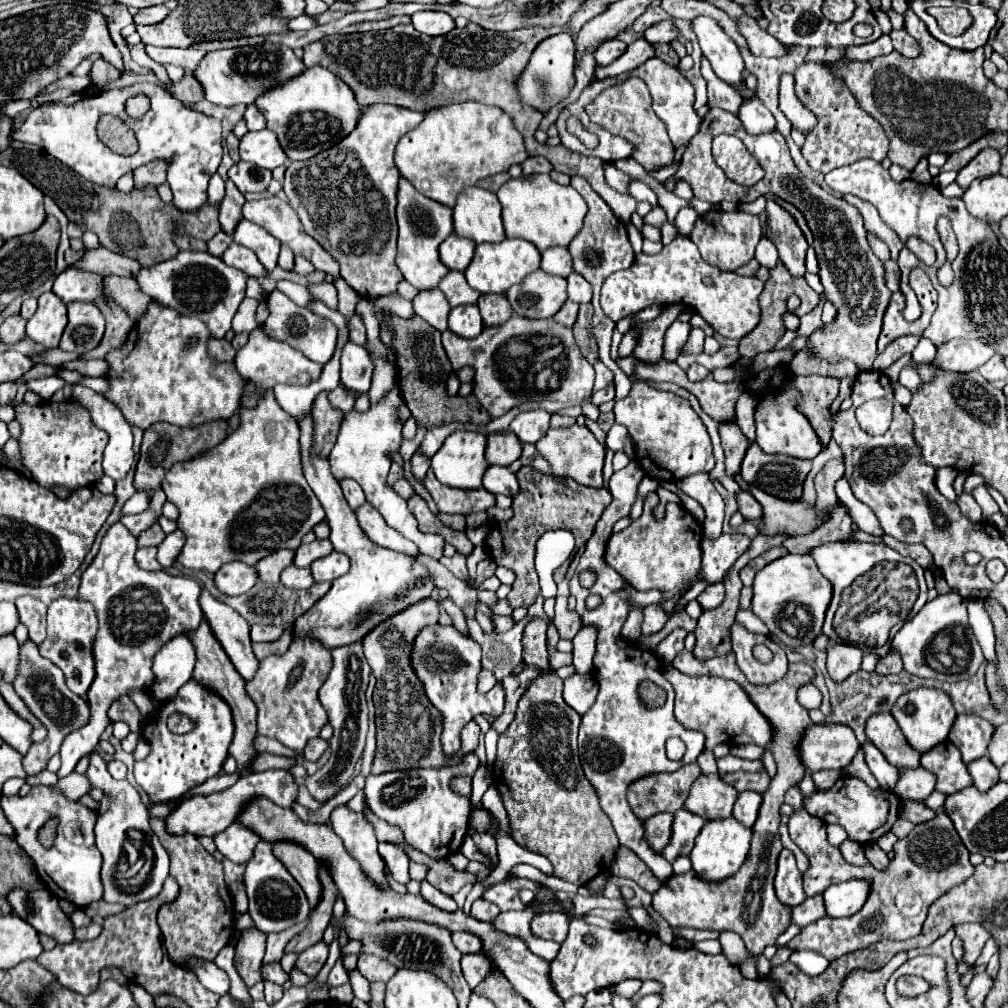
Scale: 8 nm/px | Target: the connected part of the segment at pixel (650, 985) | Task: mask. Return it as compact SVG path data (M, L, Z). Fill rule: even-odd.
M647 980L643 982L641 989L639 990L639 992L637 992L637 994L635 994L635 996L633 996L633 998L631 998L631 1001L637 1003L643 996L647 994L660 994L662 988L662 984L653 980Z

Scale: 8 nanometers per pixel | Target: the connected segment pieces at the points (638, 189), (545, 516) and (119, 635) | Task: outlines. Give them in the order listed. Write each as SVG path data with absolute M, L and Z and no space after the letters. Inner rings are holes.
M631 180L627 190L629 190L629 194L631 194L635 200L647 200L651 206L657 206L657 196L655 196L655 192L653 192L647 184L643 184L643 182L639 182L639 180Z
M523 466L515 476L521 482L521 490L513 498L515 516L507 522L491 524L491 532L487 536L487 548L491 552L491 558L499 566L511 568L517 574L513 590L509 592L507 600L511 602L513 608L517 608L517 606L527 608L527 606L533 604L533 600L539 594L537 572L535 572L535 566L533 566L535 542L539 540L539 536L547 530L557 530L557 528L569 530L575 536L575 552L554 573L554 580L558 583L565 578L568 567L578 548L583 546L589 540L589 536L593 534L593 528L595 528L597 520L601 518L605 506L611 502L611 492L607 488L581 486L581 484L569 480L569 478L557 478L557 476L551 476L551 474L541 474L541 472L533 470L531 466Z
M117 522L113 524L99 546L97 556L89 568L81 574L79 600L89 600L95 606L99 630L93 640L93 658L95 658L95 680L87 692L87 704L91 710L89 724L65 736L61 744L61 768L59 778L73 772L75 764L89 752L97 748L97 742L103 730L111 724L107 710L109 706L127 690L141 688L149 690L153 684L151 660L155 652L173 636L179 636L187 630L193 630L201 622L201 586L185 576L171 576L165 570L147 572L135 564L137 540L129 530Z

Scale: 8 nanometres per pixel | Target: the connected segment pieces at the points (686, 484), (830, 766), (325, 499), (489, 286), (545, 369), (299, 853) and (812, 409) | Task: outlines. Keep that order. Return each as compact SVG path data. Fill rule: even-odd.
M695 474L685 480L677 480L675 484L679 490L695 498L705 508L707 516L703 522L703 534L709 538L717 538L723 526L723 498L715 490L709 474Z
M811 724L799 744L801 764L817 770L843 770L857 752L857 738L843 724Z
M311 416L301 418L299 426L301 426L301 454L303 454L305 478L327 512L327 522L331 526L329 540L333 542L337 552L343 552L351 558L351 570L345 576L333 580L331 590L305 616L293 622L293 634L295 638L309 636L325 644L325 648L333 650L337 646L347 646L361 640L373 626L377 626L385 618L431 596L435 584L429 578L427 570L421 564L415 564L411 556L387 548L377 548L375 544L371 544L365 532L361 532L355 512L349 508L339 488L339 482L329 472L329 462L309 456L311 434L313 434Z
M505 238L503 242L497 244L485 242L475 248L475 256L465 270L465 278L469 286L481 294L505 294L513 284L521 284L521 280L527 274L539 270L539 262L541 262L539 250L527 240Z
M517 314L507 324L483 328L483 332L473 338L461 338L449 330L443 332L443 348L453 370L465 366L473 368L473 394L479 404L489 410L491 418L507 414L511 408L519 406L519 398L543 396L551 402L581 402L584 415L598 420L600 410L592 403L595 370L581 356L573 332L553 320L527 320Z
M277 840L271 846L273 846L273 854L285 864L285 868L301 884L313 908L321 896L321 884L317 878L317 860L313 860L313 854L307 848L301 848L301 844L293 844L287 840Z
M793 376L791 382L799 392L797 408L801 410L801 414L807 416L825 448L831 440L829 406L839 394L839 380L823 376Z

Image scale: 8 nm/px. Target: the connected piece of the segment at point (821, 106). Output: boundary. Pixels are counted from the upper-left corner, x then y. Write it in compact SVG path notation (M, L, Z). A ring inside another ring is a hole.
M805 62L803 66L799 66L795 72L795 94L819 120L813 132L807 134L807 142L801 150L813 170L827 174L833 168L853 164L861 158L871 158L877 162L885 158L889 140L881 124L859 108L849 88L839 78L835 78L825 64Z

